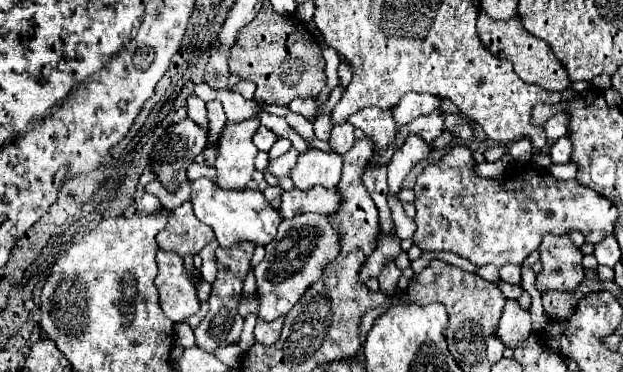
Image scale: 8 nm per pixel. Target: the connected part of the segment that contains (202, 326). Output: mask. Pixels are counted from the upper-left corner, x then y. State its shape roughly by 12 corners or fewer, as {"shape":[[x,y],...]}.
{"shape":[[254,244],[216,250],[210,310],[194,330],[214,352],[240,340],[238,316]]}

